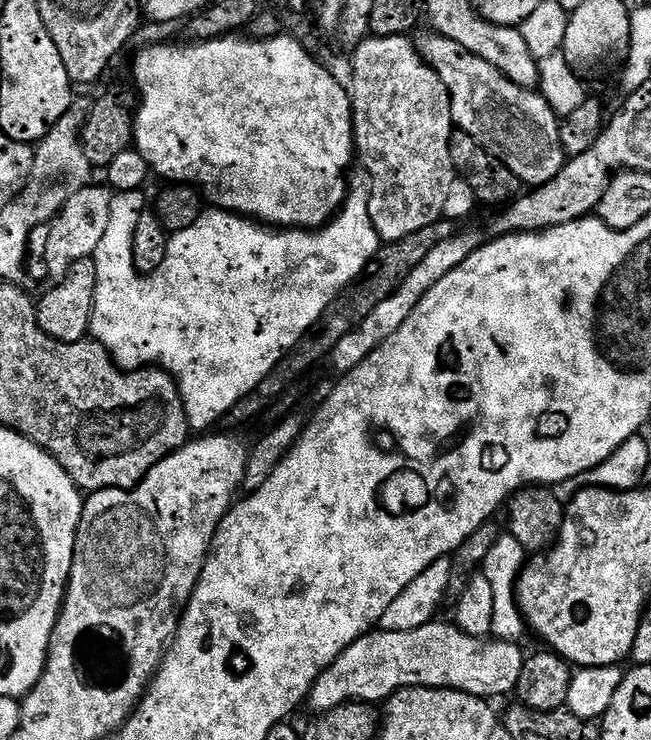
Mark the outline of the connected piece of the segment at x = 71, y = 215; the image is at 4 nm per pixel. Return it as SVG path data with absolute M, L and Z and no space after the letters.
M88 185L66 201L63 210L51 221L47 229L48 235L44 240L43 229L35 228L31 232L29 255L26 261L29 277L32 276L36 280L50 278L48 281L51 285L57 284L68 273L70 265L93 257L109 225L113 195L113 191L106 186Z

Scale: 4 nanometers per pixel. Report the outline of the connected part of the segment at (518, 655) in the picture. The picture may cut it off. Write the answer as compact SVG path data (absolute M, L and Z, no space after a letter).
M440 618L414 630L373 630L355 640L316 679L306 704L316 714L349 702L367 702L376 706L400 688L453 688L481 698L504 696L507 692L512 694L526 659L526 652L518 645L499 638L485 642L481 637L466 635L455 623L443 624Z

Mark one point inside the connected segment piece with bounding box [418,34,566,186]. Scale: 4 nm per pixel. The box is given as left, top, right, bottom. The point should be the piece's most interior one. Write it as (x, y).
(516, 125)

